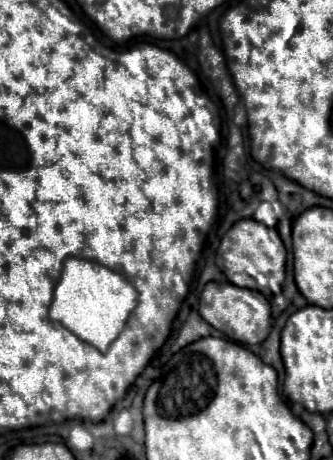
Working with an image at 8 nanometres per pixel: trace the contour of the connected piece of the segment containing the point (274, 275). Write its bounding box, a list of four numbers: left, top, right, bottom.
[216,220,285,296]

